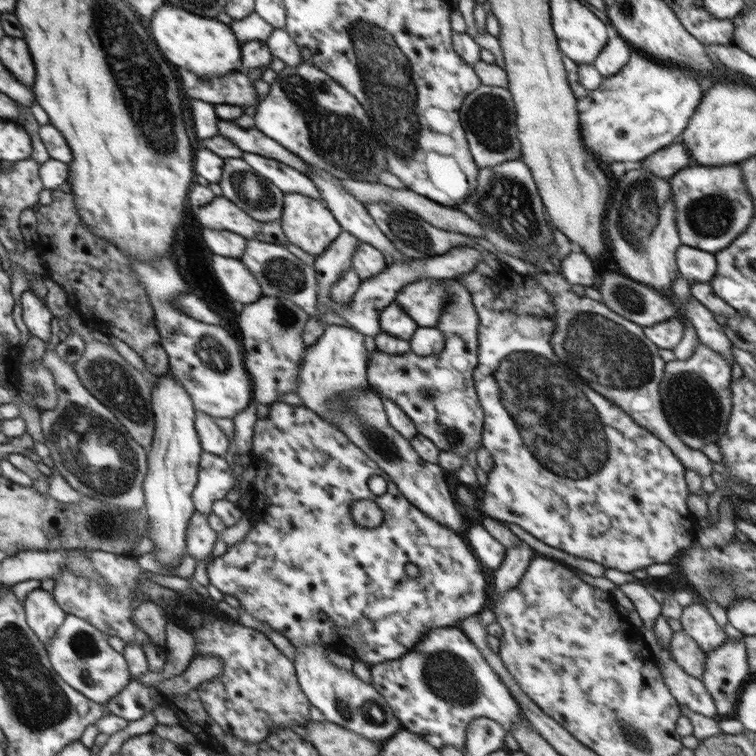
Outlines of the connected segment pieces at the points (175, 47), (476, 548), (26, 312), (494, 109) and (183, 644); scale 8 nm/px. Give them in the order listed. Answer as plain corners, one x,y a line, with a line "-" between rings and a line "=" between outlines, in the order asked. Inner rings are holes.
166,2
155,13
150,24
150,34
160,46
162,54
172,60
172,64
186,68
200,78
215,78
238,70
242,63
241,46
232,28
218,20
190,14
182,8
174,8
=
482,525
471,527
470,530
467,530
464,538
481,564
492,570
500,569
507,550
=
31,290
21,295
23,320
32,336
40,337
44,342
50,340
50,322
52,312
42,304
42,299
=
481,85
464,100
459,119
466,133
473,160
480,169
521,159
516,109
507,88
=
170,619
165,626
166,644
164,649
167,660
162,672
146,671
142,676
132,678
144,685
154,685
161,681
180,676
187,669
190,661
195,658
195,641
188,632
176,621

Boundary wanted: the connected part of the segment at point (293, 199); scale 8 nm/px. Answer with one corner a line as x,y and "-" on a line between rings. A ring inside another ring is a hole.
297,192
284,193
281,227
287,242
302,248
312,256
320,256
334,239
341,233
342,228
332,211
322,202

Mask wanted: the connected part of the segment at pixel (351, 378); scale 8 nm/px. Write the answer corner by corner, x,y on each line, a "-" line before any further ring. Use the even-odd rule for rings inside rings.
328,325
325,328
324,334
316,341
316,344
312,344
307,347
303,361
301,362
301,369
299,370
299,377
296,383
296,394
302,398
302,406
306,408
312,408
314,412
318,413
324,420
332,423
335,427
338,427
333,422
333,414
335,410
341,405
341,396
352,389
368,389
369,381
367,379
367,352
364,347
364,335
348,326
341,325

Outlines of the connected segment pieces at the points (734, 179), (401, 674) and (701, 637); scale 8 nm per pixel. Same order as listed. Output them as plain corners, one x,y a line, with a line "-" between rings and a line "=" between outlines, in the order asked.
740,164
718,167
691,165
669,178
682,245
715,253
726,248
748,228
755,208
743,178
=
460,627
431,628
402,659
390,660
390,662
386,660
372,668
371,684
388,700
387,703
402,724
402,728
420,735
437,749
452,745
463,752
467,726
471,720
480,716
499,722
508,733
513,730
513,724
517,720
525,717
524,711
511,695
510,689
468,637
=
701,601
683,607
679,620
683,631
696,641
705,654
716,650
726,642
727,635
723,627
714,620
706,605

